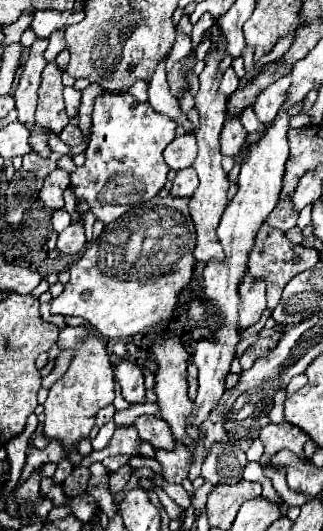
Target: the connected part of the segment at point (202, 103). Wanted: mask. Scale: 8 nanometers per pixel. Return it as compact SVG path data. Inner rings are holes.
M222 44L212 46L210 54L204 60L204 70L200 74L200 90L196 94L196 110L200 114L200 126L196 132L198 138L198 156L192 164L192 168L198 172L200 178L200 186L196 188L194 196L190 198L190 216L194 220L194 228L196 228L196 250L194 256L198 258L198 262L208 262L208 260L222 260L222 246L216 240L216 228L219 225L222 213L228 203L227 190L229 188L229 181L226 173L224 172L221 161L222 154L220 154L220 130L224 126L226 120L226 96L222 92L218 92L218 82L222 78L220 72L220 62L224 58L224 52L220 52Z

